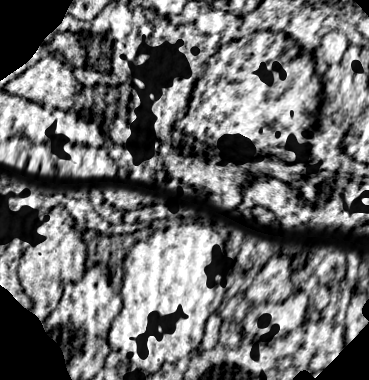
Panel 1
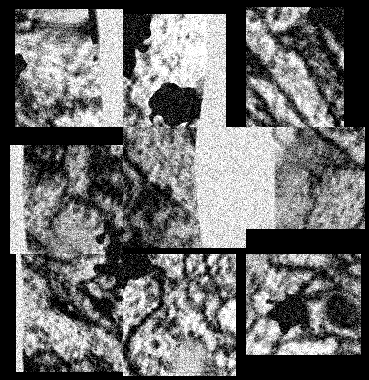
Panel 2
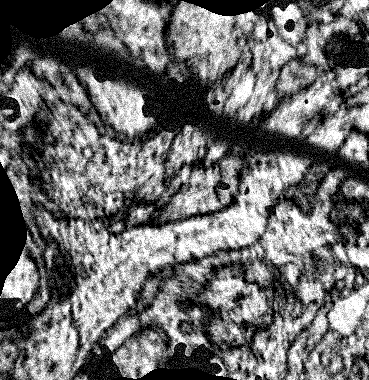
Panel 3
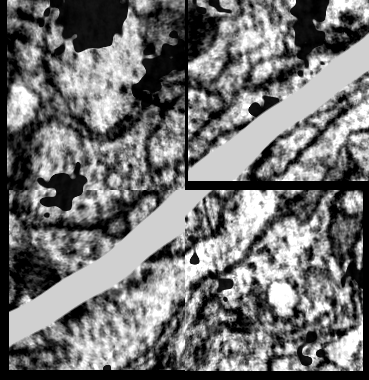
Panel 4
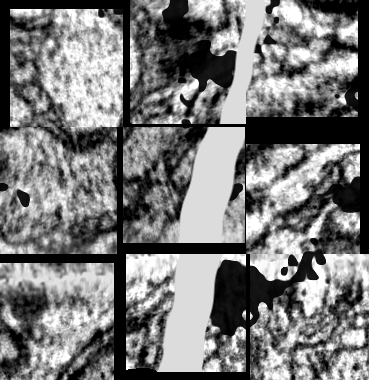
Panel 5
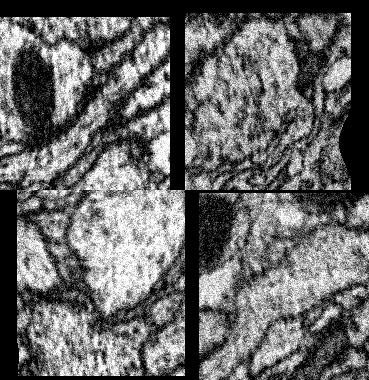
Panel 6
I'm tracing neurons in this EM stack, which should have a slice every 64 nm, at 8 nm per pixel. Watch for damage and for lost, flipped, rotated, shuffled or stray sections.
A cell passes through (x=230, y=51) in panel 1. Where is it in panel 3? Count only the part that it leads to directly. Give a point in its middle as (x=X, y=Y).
(x=237, y=307)

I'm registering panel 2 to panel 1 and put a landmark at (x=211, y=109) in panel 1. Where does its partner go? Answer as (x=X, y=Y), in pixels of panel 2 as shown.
(x=124, y=320)

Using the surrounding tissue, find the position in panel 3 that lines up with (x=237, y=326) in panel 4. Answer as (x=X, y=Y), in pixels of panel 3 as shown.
(x=257, y=310)

